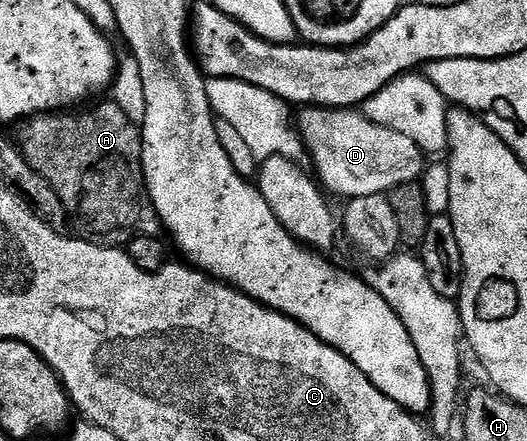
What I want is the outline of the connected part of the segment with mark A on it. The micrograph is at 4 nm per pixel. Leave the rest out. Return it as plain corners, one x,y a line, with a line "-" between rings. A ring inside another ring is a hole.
115,100
97,101
93,110
80,108
75,112
49,112
29,118
19,127
18,145
24,159
38,172
64,202
64,206
81,218
96,234
159,235
160,213
152,203
148,181
144,175
144,136
141,127

